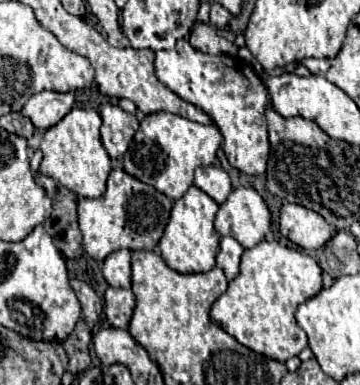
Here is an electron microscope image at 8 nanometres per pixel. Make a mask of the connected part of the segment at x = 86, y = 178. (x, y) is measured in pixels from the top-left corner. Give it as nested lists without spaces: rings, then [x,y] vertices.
[[[78,107],[72,109],[60,123],[44,133],[40,145],[44,153],[40,171],[80,197],[100,197],[106,191],[106,179],[112,169],[112,161],[100,139],[100,125],[102,117],[98,111],[86,111]]]

